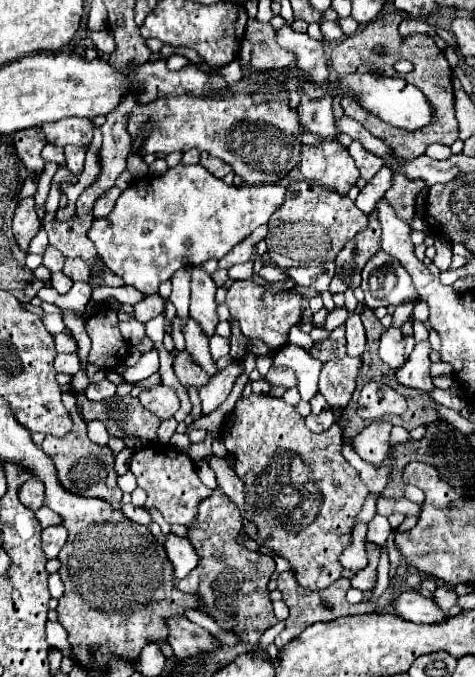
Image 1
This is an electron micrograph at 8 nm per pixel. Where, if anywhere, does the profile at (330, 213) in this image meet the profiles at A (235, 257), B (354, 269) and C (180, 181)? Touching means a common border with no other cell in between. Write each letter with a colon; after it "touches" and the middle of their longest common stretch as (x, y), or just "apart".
A: touches (266, 232)
B: touches (353, 237)
C: touches (277, 207)

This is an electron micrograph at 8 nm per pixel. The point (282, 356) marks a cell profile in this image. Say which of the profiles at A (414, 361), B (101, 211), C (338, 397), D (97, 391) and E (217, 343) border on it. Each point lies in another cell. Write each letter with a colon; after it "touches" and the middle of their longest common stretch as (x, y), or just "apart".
A: apart
B: apart
C: touches (318, 377)
D: apart
E: apart

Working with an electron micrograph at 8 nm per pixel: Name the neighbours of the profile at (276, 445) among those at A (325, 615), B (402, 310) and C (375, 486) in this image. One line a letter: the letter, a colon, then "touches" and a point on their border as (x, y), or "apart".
A: touches (322, 588)
B: apart
C: touches (355, 468)

